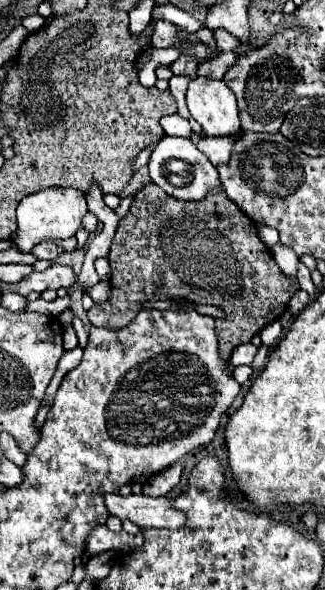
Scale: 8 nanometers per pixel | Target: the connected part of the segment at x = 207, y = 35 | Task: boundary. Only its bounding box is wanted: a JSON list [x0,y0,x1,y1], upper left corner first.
[197,26,220,55]

